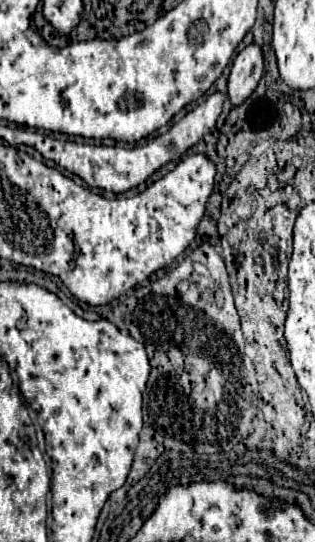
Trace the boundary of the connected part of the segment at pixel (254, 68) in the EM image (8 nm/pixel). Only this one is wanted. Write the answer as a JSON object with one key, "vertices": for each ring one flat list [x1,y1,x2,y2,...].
{"vertices":[[258,45,244,47,236,55,230,77,228,77,228,99,234,107,244,103,252,95,262,73,264,73,262,49]]}

